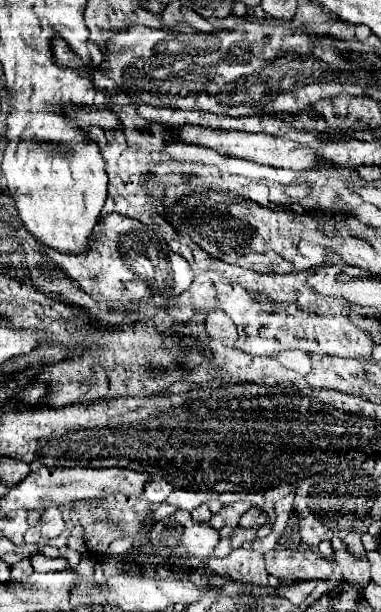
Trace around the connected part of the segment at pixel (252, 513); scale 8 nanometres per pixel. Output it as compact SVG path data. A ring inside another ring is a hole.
M249 508L239 520L241 528L261 528L263 524L267 524L267 516L261 508Z

